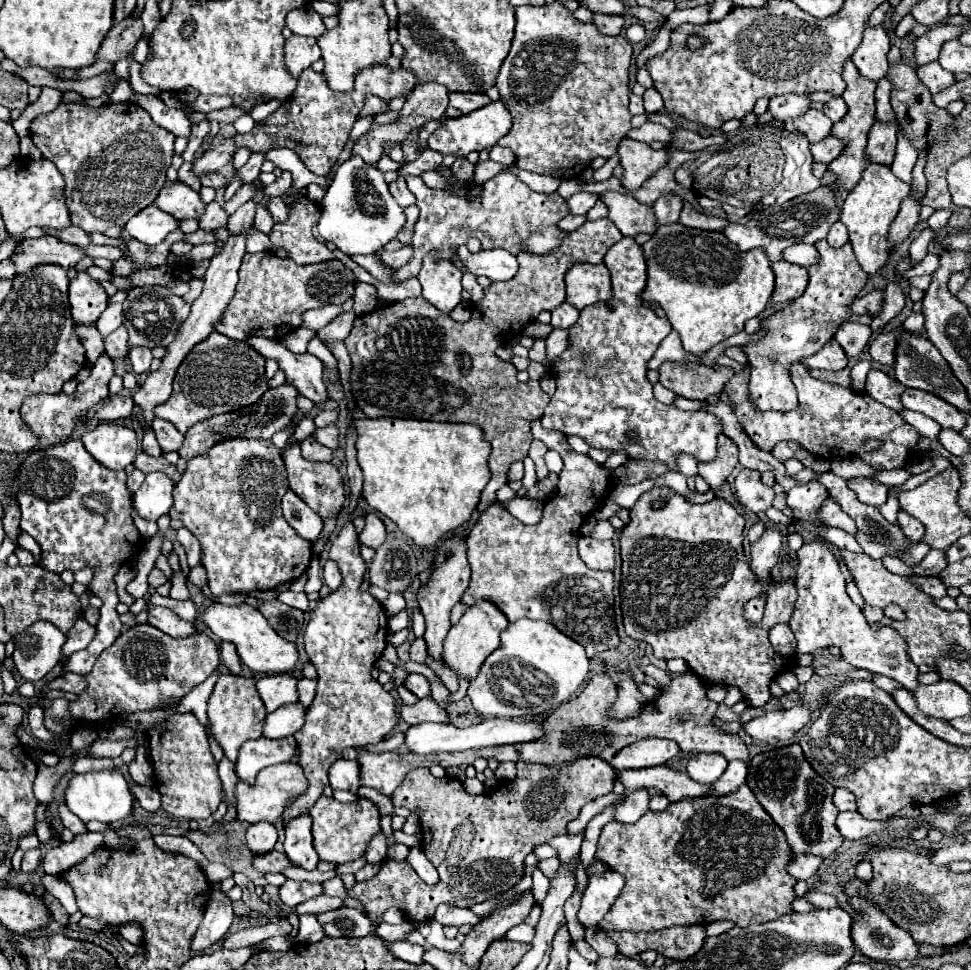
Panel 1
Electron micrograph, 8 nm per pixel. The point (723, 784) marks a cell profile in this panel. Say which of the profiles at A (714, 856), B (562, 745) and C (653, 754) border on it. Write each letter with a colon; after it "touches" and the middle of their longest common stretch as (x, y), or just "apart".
A: touches (730, 792)
B: touches (738, 759)
C: apart

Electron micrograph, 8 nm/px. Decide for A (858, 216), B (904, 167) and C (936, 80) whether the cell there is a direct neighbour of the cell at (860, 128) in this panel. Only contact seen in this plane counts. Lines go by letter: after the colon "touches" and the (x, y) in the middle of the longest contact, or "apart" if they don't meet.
A: touches (860, 177)
B: apart
C: apart

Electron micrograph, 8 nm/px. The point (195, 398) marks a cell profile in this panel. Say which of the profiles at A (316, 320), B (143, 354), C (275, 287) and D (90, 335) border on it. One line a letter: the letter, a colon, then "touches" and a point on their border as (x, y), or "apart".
A: apart
B: apart
C: touches (229, 337)
D: apart

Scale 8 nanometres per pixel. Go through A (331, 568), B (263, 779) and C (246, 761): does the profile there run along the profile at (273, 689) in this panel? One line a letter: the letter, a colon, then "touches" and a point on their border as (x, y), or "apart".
A: apart
B: apart
C: apart

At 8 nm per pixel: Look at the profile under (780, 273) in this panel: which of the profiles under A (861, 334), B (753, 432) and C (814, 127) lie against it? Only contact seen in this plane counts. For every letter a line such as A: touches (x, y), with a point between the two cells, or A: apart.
A: apart
B: apart
C: apart

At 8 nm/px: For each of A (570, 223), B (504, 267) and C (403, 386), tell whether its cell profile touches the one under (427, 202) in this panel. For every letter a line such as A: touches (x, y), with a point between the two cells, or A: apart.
A: touches (558, 226)
B: touches (502, 249)
C: touches (544, 252)

